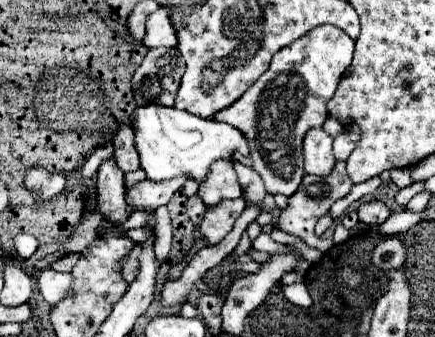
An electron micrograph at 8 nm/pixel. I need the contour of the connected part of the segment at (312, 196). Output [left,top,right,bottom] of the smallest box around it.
[278,161,354,253]

